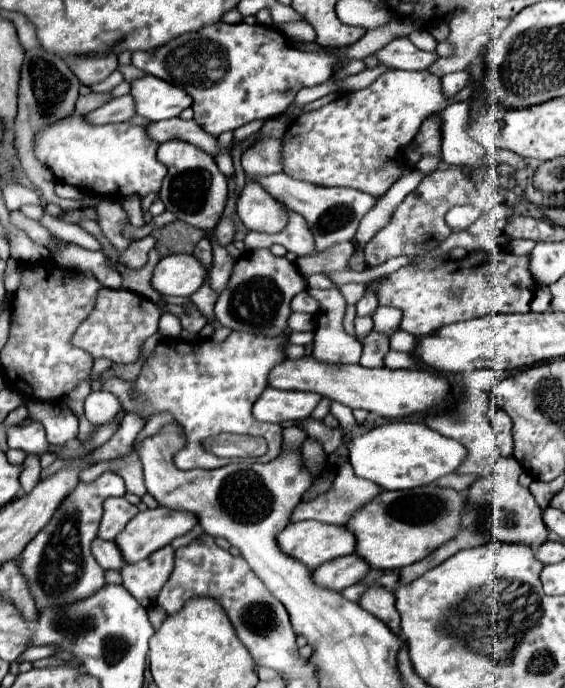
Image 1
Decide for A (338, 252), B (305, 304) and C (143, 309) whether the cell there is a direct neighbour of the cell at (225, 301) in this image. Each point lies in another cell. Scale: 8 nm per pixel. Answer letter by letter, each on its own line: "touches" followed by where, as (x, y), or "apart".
A: touches (299, 270)
B: touches (293, 297)
C: apart

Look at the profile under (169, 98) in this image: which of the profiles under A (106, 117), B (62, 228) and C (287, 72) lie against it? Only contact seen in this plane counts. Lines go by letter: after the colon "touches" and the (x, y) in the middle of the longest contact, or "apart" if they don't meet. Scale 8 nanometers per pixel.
A: touches (134, 102)
B: apart
C: touches (173, 85)

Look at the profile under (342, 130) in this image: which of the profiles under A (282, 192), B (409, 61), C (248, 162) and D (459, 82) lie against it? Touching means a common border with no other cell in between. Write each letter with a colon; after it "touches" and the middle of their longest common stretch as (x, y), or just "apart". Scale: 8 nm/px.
A: touches (322, 185)
B: touches (409, 70)
C: touches (279, 154)
D: touches (450, 95)

